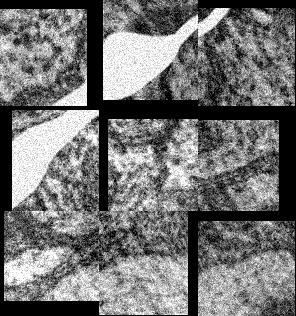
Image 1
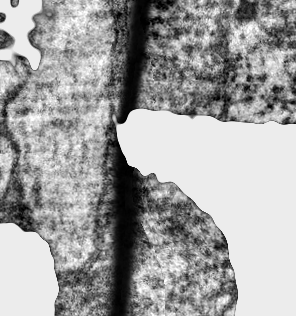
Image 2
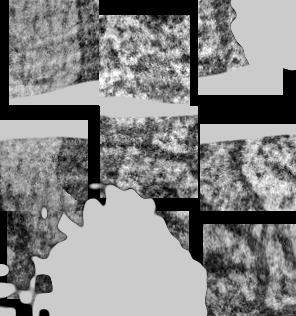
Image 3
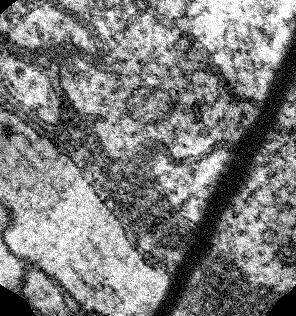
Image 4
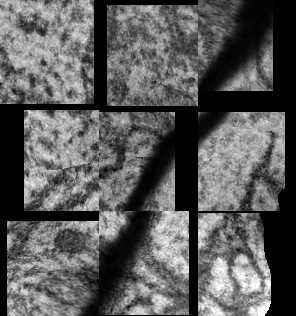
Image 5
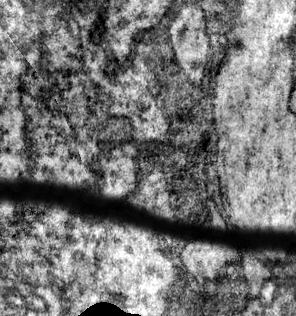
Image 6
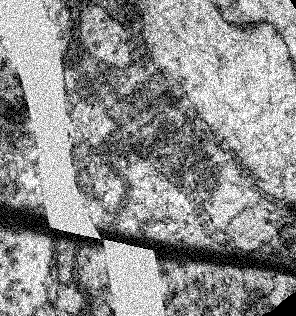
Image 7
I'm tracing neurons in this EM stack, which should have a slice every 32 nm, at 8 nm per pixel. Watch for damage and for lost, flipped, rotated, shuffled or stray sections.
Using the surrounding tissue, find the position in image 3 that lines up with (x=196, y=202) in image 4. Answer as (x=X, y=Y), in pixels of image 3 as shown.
(x=133, y=183)

